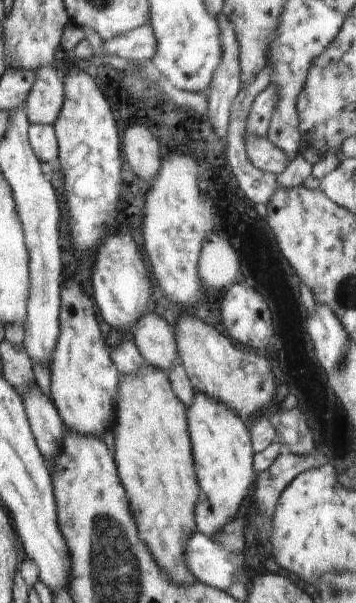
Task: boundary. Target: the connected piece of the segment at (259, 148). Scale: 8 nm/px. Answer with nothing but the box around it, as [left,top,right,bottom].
[245,134,289,175]

